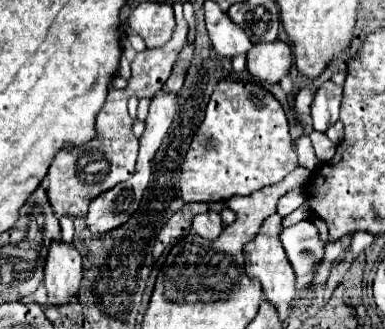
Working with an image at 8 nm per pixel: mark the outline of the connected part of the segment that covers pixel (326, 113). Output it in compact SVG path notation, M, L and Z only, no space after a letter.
M325 81L313 99L311 105L311 117L313 117L313 129L325 133L337 119L339 119L339 105L341 105L343 87L335 85L333 81Z

